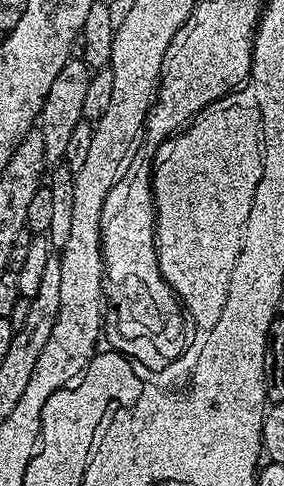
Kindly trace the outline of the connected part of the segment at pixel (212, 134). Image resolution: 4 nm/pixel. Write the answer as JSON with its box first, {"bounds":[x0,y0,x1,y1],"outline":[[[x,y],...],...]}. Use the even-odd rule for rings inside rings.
{"bounds":[152,90,261,334],"outline":[[[252,90],[230,92],[216,105],[205,109],[184,130],[172,135],[152,153],[153,211],[157,213],[155,250],[159,270],[181,302],[182,309],[199,331],[212,334],[215,322],[227,306],[231,270],[245,245],[245,227],[251,214],[251,198],[261,181],[261,111]]]}

